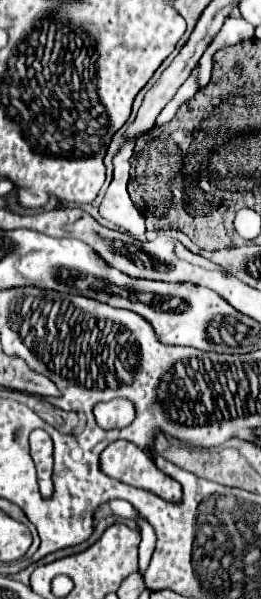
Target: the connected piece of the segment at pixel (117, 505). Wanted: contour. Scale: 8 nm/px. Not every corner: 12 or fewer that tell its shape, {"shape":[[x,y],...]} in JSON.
{"shape":[[114,499],[110,509],[116,517],[142,523],[140,515],[128,501]]}

